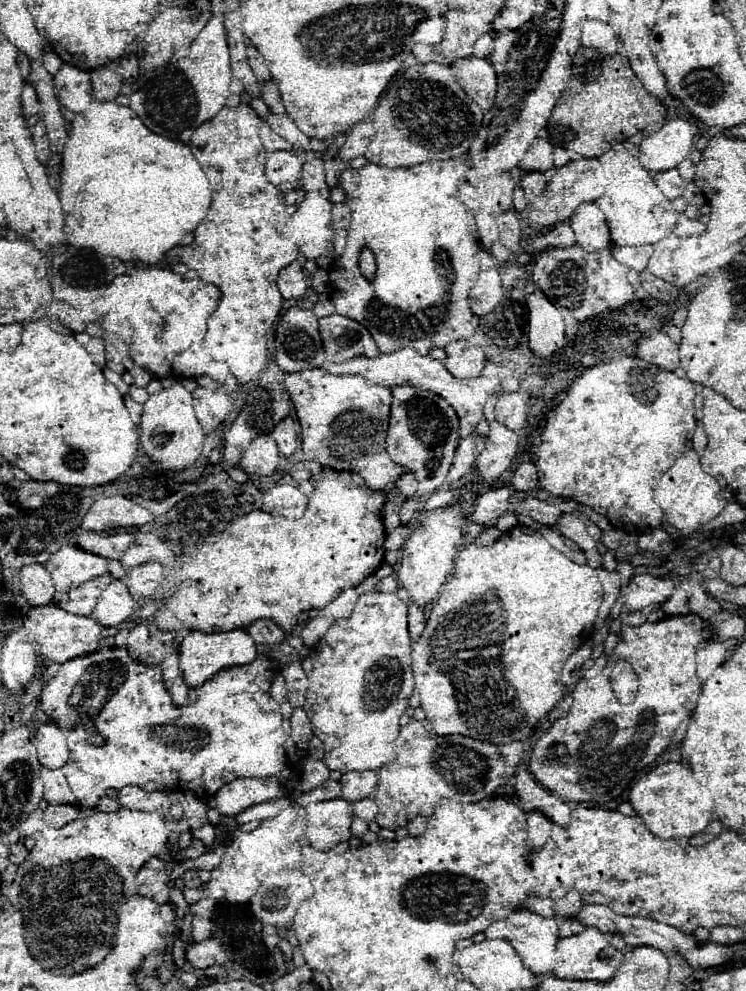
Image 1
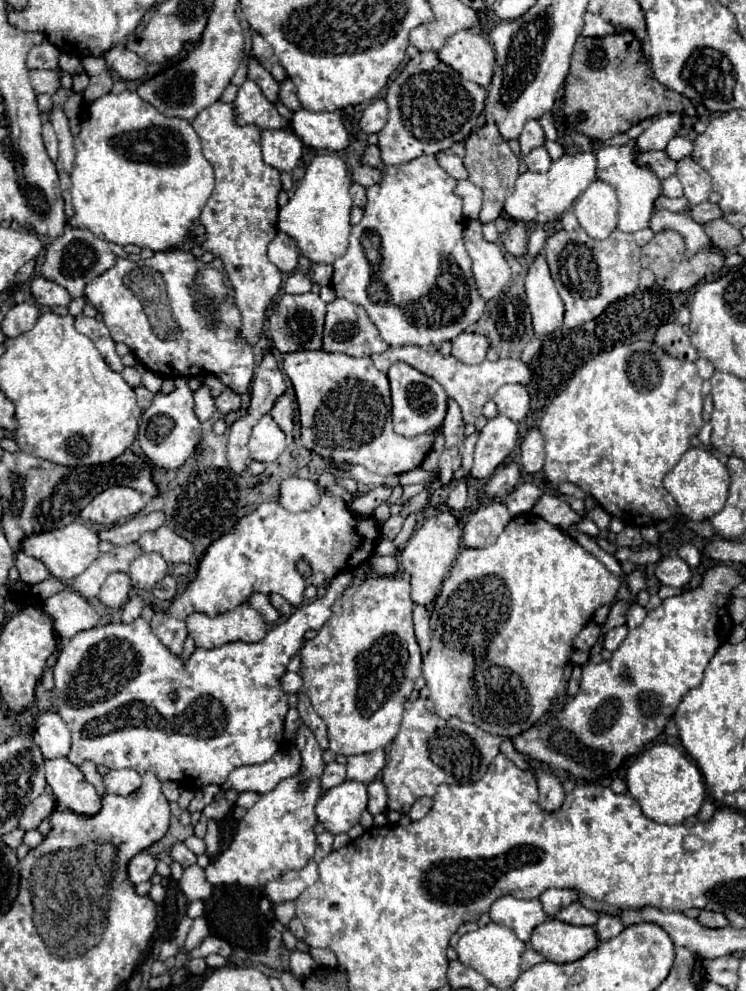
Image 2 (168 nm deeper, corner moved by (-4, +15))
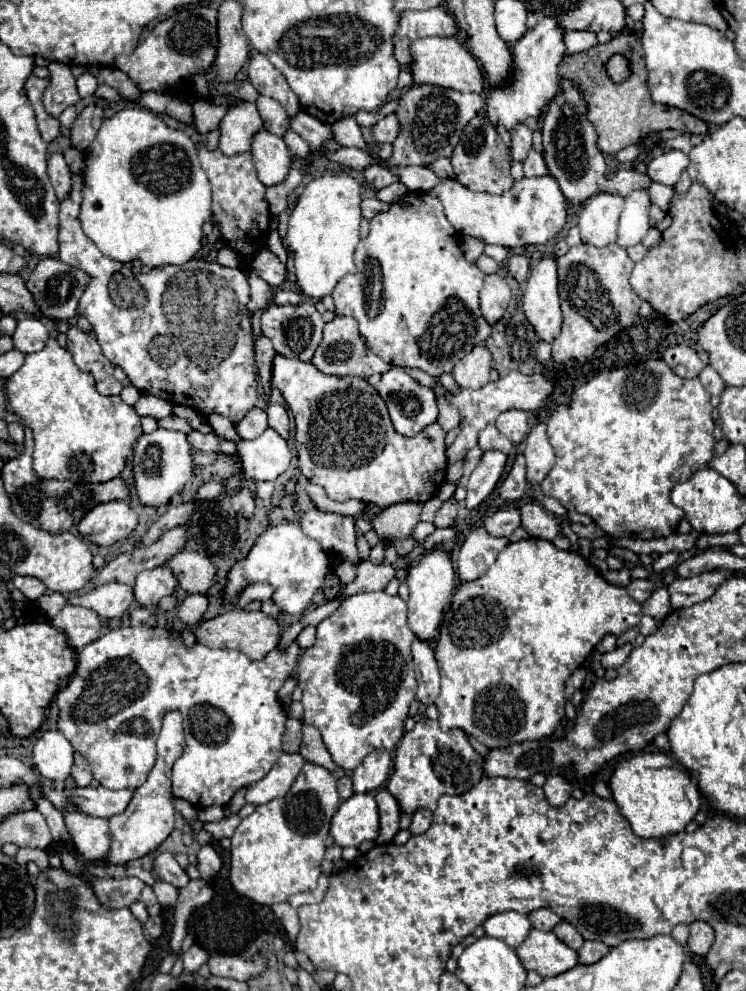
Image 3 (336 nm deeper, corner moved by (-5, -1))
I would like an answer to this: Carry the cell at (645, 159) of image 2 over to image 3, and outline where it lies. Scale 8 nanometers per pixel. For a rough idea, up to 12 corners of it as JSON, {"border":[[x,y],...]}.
{"border":[[573,86],[543,114],[543,156],[565,198],[627,196],[651,178],[607,178],[585,102]]}

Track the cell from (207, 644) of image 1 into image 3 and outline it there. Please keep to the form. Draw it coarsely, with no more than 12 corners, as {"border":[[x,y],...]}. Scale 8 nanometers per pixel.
{"border":[[229,610],[203,620],[199,644],[261,660],[279,644],[277,620]]}

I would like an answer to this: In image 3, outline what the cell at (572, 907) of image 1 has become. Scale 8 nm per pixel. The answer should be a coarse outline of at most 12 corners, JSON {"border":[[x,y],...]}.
{"border":[[551,908],[531,912],[533,928],[553,930],[563,918]]}

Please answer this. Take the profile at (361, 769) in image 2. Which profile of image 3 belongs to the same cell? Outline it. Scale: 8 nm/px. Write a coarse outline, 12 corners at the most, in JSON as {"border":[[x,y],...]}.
{"border":[[387,750],[369,754],[353,772],[357,794],[375,792],[391,772]]}

